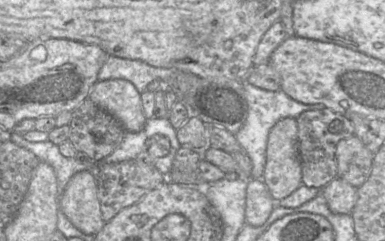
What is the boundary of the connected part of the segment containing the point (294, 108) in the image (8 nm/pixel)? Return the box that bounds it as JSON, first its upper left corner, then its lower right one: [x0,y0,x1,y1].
[235,82,325,180]

